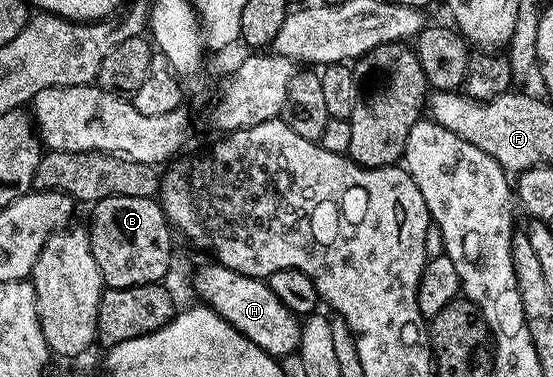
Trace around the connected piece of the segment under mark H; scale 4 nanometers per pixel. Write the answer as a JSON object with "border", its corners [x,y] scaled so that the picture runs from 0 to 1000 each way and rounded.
{"border":[[[391,695],[371,700],[349,743],[349,764],[369,814],[389,822],[412,859],[425,865],[468,928],[495,950],[528,944],[544,920],[544,865],[541,838],[519,817],[488,769],[477,740],[432,727]]]}

